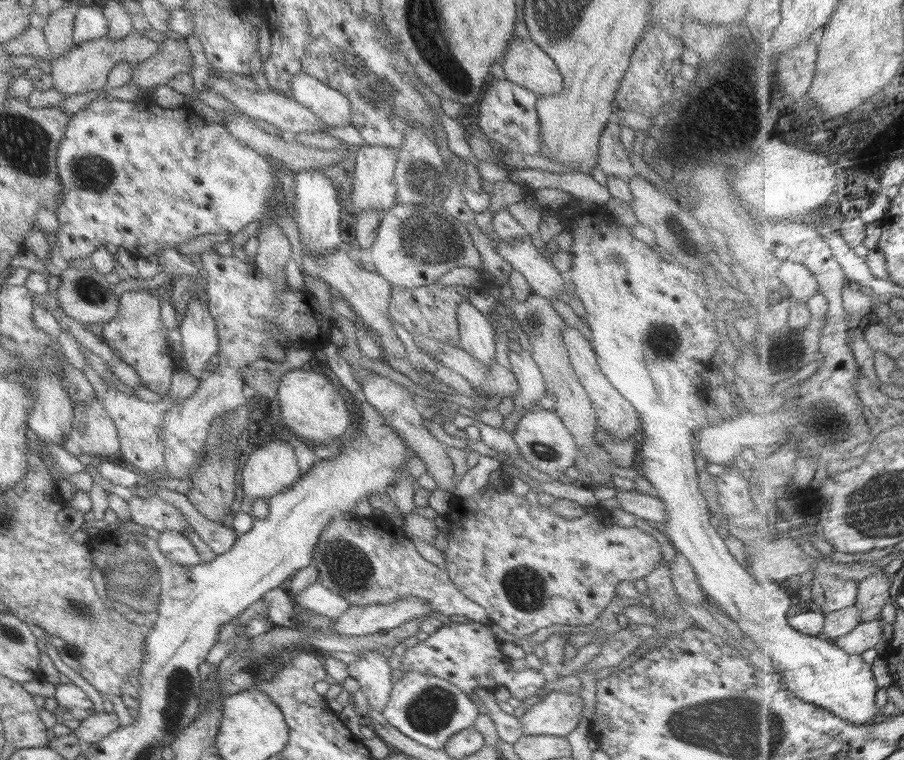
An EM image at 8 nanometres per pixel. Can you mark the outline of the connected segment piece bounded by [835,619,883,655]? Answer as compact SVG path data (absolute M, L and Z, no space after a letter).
M877 619L862 623L847 636L837 639L835 644L845 650L845 653L853 655L863 654L868 649L874 648L874 646L881 643L881 622L883 620Z

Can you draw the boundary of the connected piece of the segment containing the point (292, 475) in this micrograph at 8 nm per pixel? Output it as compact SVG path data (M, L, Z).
M278 438L277 441L269 441L264 446L253 448L246 455L245 460L241 463L241 488L242 502L241 507L247 513L251 513L251 504L253 500L261 498L266 500L270 496L275 496L289 488L299 477L299 469L295 463L293 449L285 439Z

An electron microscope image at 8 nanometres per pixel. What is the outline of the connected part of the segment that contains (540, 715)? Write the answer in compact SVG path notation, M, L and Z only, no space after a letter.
M551 691L527 710L519 711L521 735L565 737L581 718L582 698L578 694Z

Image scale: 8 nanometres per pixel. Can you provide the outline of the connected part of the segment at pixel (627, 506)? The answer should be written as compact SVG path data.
M615 491L615 500L623 512L633 514L637 519L646 520L651 525L662 529L665 509L657 497L632 491Z

